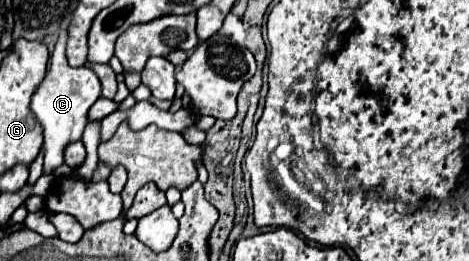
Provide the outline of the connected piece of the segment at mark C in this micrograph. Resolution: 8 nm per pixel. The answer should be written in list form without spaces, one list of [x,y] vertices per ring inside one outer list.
[[[61,31],[59,41],[51,53],[51,65],[47,69],[47,75],[41,81],[41,85],[35,89],[33,101],[31,101],[31,109],[37,115],[39,123],[43,125],[43,133],[45,133],[43,173],[53,173],[55,167],[63,165],[65,145],[81,139],[81,133],[87,125],[87,111],[101,95],[101,85],[93,69],[89,69],[87,65],[77,67],[77,69],[69,67],[67,57],[65,57],[65,41],[67,41],[67,31]]]

